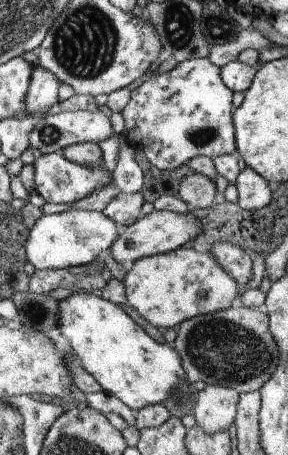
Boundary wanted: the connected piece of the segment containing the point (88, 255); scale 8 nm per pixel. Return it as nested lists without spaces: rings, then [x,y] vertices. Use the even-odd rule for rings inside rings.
[[[71,209],[61,214],[43,213],[29,230],[29,236],[22,247],[23,255],[34,265],[35,270],[88,266],[102,251],[111,249],[120,233],[121,228],[103,211]]]

